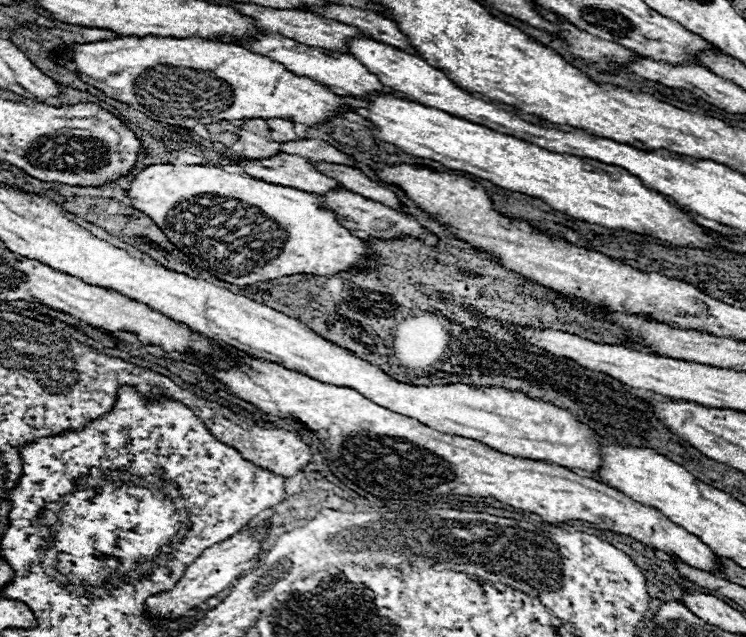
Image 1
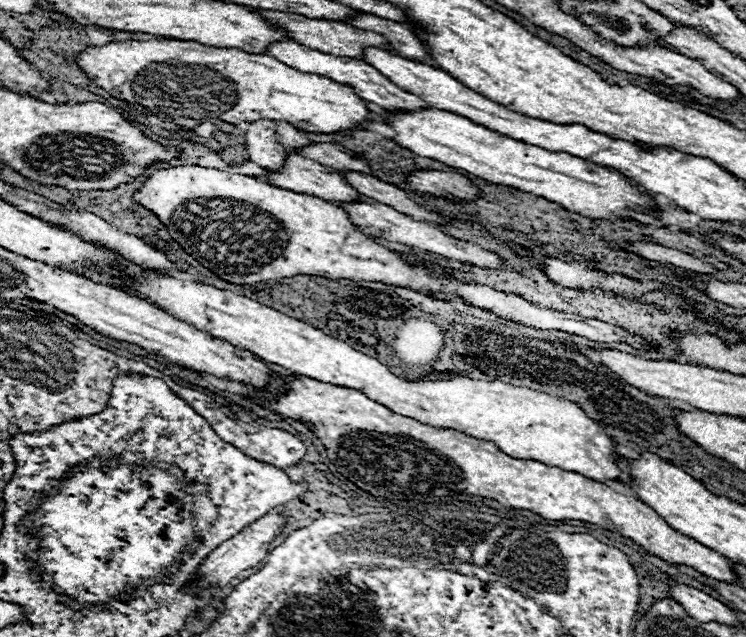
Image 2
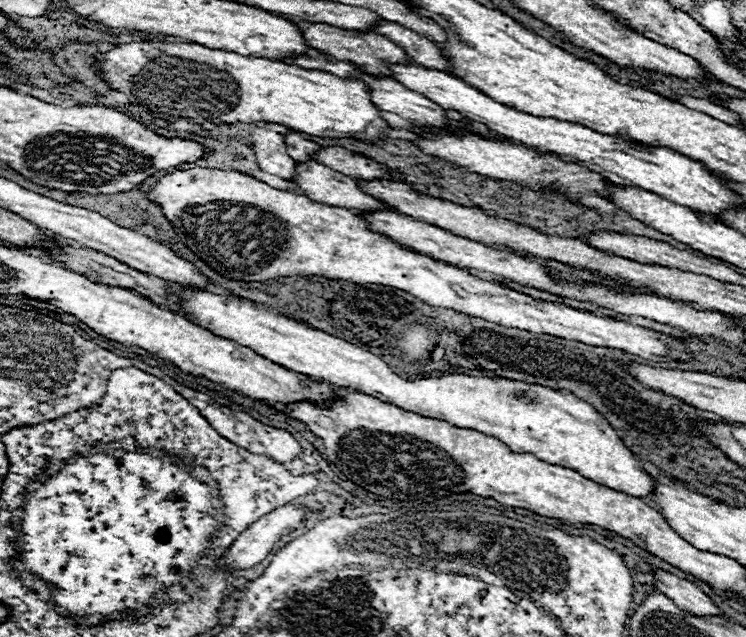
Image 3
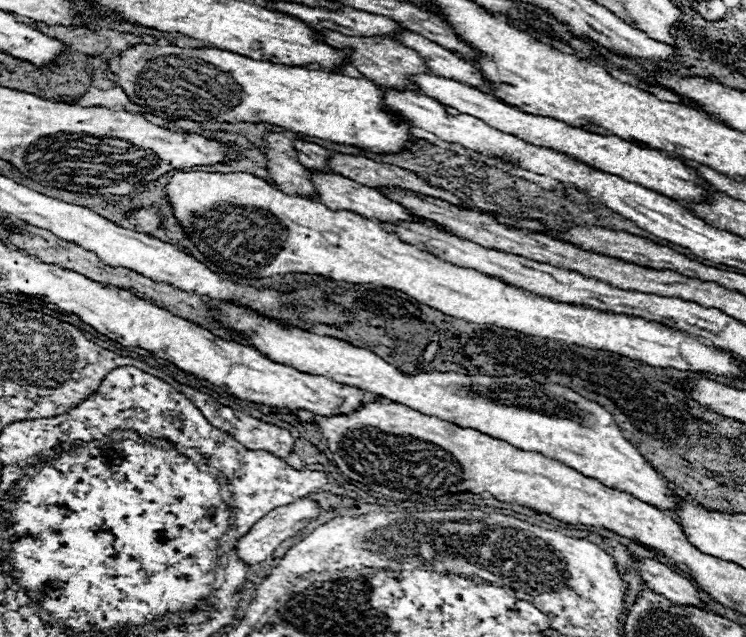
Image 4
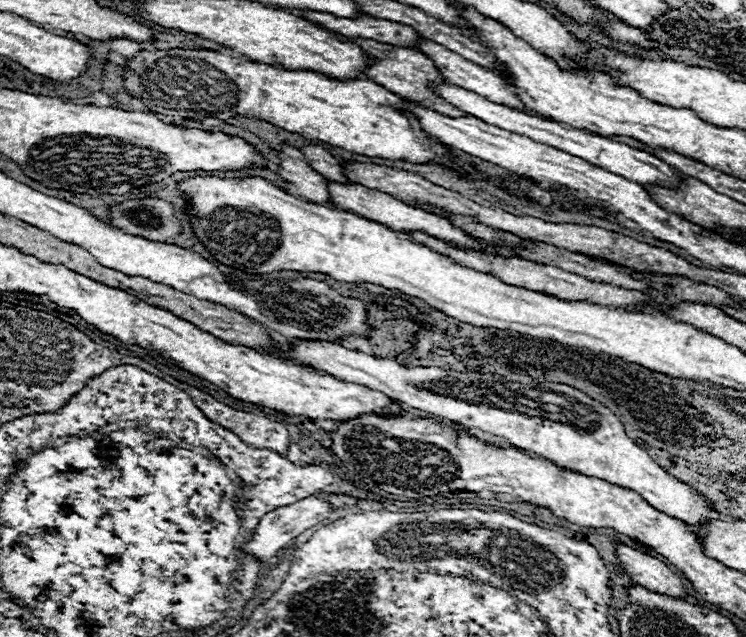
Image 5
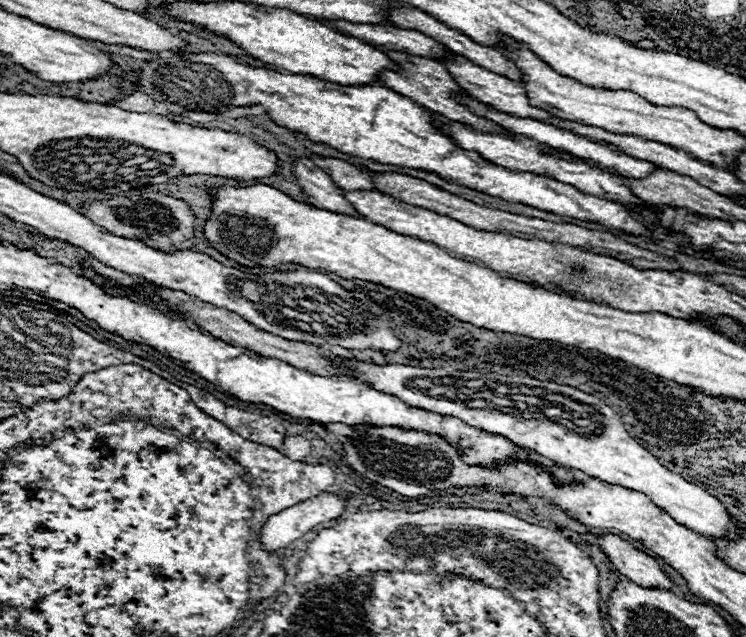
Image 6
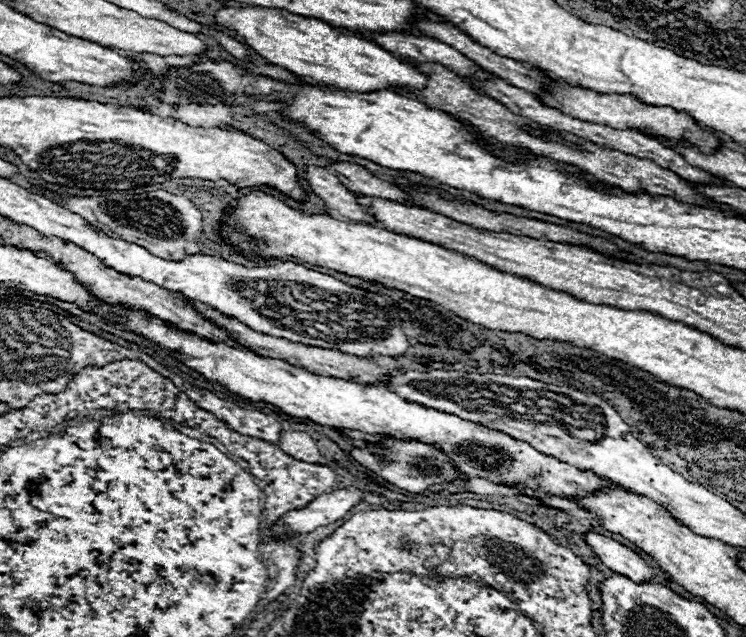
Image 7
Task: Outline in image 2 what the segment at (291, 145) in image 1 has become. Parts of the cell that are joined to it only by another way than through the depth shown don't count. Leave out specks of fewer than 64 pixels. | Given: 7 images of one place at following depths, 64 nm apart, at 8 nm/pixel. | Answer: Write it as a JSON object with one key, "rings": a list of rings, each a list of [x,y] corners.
{"rings":[[[312,142],[308,148],[296,148],[294,150],[296,154],[304,156],[304,158],[310,158],[322,166],[332,166],[334,170],[354,170],[354,172],[370,172],[370,166],[348,154],[346,148],[338,146],[338,144],[322,144],[322,142]]]}

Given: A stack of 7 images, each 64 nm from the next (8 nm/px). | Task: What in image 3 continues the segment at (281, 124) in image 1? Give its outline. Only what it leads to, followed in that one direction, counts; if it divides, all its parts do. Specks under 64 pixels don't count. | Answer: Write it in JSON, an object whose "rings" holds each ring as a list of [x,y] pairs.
{"rings":[[[288,130],[288,134],[286,134],[286,148],[288,148],[288,154],[294,160],[312,160],[310,154],[314,150],[318,150],[320,146],[314,144],[314,142],[310,142],[310,140],[304,140],[298,132]]]}

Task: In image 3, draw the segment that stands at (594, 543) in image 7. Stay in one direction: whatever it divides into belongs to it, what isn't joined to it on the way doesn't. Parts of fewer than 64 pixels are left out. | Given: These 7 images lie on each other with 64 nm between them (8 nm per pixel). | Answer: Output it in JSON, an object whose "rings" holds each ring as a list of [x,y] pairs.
{"rings":[[[656,570],[656,588],[664,596],[668,596],[676,606],[680,606],[684,612],[690,612],[698,618],[704,616],[724,616],[724,612],[692,582],[682,580],[670,572]]]}

